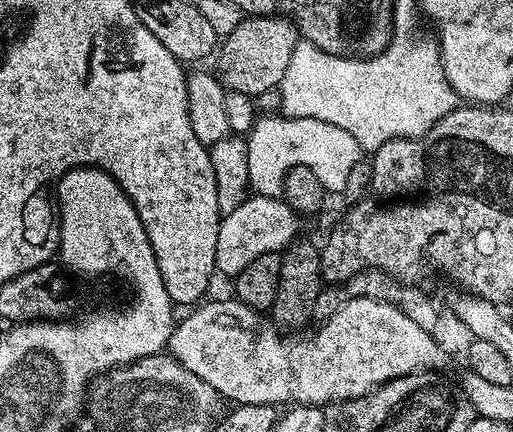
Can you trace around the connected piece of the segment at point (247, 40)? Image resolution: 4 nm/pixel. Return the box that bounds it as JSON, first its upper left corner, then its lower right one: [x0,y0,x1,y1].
[217,16,301,99]

